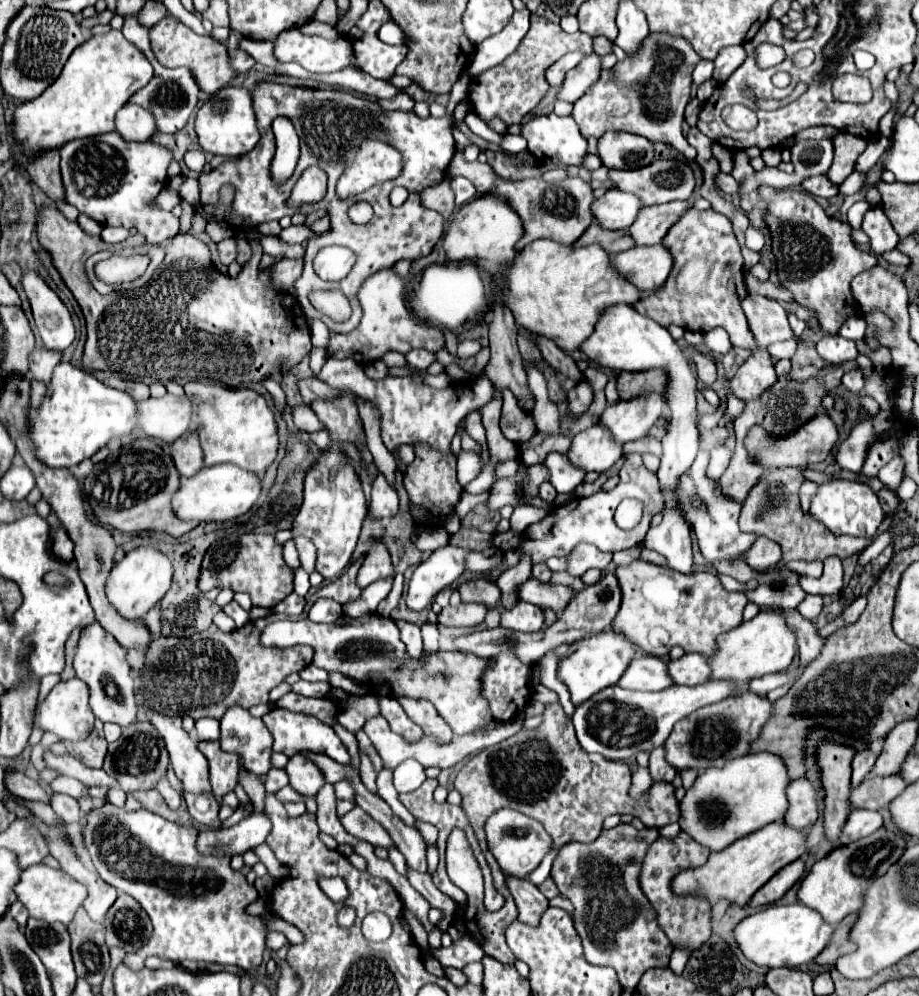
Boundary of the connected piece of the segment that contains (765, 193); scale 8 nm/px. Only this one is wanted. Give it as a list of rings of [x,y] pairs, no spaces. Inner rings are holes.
[[[760,186],[758,194],[768,202],[764,222],[770,230],[780,284],[792,292],[800,306],[816,312],[822,332],[836,334],[848,316],[860,314],[860,306],[856,306],[850,292],[850,282],[860,270],[872,268],[878,262],[876,256],[860,252],[852,242],[852,228],[826,216],[824,208],[808,192]]]

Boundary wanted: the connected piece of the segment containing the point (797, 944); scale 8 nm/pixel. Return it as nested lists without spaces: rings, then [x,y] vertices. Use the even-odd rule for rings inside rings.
[[[790,904],[790,906],[768,906],[748,918],[744,918],[734,928],[734,938],[742,954],[766,968],[798,968],[802,964],[814,962],[814,958],[824,950],[828,938],[832,934],[832,926],[828,926],[820,914],[804,904]]]

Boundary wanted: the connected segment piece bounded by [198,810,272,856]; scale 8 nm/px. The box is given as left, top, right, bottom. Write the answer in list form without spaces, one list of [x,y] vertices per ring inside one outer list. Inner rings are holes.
[[[252,812],[240,824],[224,830],[202,830],[198,838],[198,850],[202,854],[228,854],[236,856],[248,848],[256,848],[266,840],[272,830],[272,822],[266,812]]]

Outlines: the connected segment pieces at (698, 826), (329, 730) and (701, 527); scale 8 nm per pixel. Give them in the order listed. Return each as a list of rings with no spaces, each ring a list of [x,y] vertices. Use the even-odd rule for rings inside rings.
[[[756,752],[756,754],[746,754],[740,758],[734,758],[732,762],[724,764],[722,768],[708,768],[698,774],[696,782],[692,788],[686,792],[684,800],[680,802],[680,828],[690,834],[696,842],[702,846],[710,848],[712,852],[728,848],[732,842],[760,830],[762,826],[770,822],[778,822],[784,818],[788,810],[788,800],[786,800],[786,790],[788,786],[788,772],[784,762],[772,754],[772,752]]]
[[[274,708],[262,716],[262,722],[266,724],[266,728],[270,730],[270,734],[274,738],[274,746],[272,746],[274,752],[294,756],[302,750],[308,750],[308,752],[316,752],[316,754],[326,754],[340,764],[346,764],[346,766],[350,764],[350,754],[348,754],[346,746],[342,744],[342,740],[336,736],[334,728],[324,722],[318,722],[316,718],[304,718],[304,714],[292,714],[290,710]]]
[[[700,452],[690,466],[690,470],[684,474],[678,490],[678,500],[680,508],[684,510],[684,516],[690,526],[694,526],[698,546],[702,550],[702,556],[712,562],[712,560],[736,560],[748,546],[754,542],[756,534],[744,534],[738,530],[738,514],[740,514],[740,502],[728,502],[728,498],[720,498],[716,494],[714,480],[706,478],[706,464],[708,464],[708,454]]]

